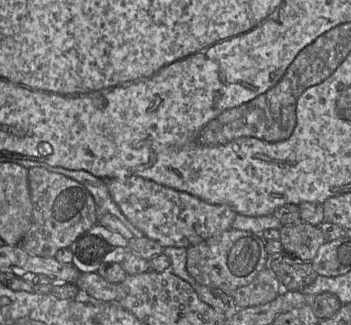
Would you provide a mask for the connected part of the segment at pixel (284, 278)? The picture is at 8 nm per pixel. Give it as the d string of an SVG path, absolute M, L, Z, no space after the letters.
M285 251L279 255L271 255L268 267L275 272L283 290L286 291L301 291L318 276L311 261L303 261Z

